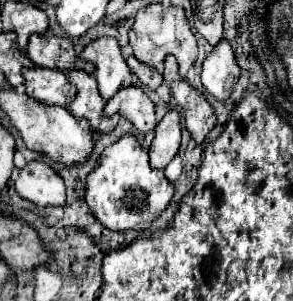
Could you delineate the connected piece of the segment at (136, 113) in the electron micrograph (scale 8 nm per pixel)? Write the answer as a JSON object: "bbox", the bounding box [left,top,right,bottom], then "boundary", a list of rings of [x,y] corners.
{"bbox":[104,86,156,134],"boundary":[[[138,86],[122,88],[118,94],[114,94],[108,100],[104,116],[114,116],[114,114],[124,116],[140,134],[148,134],[156,126],[154,104],[148,98],[148,94]]]}

